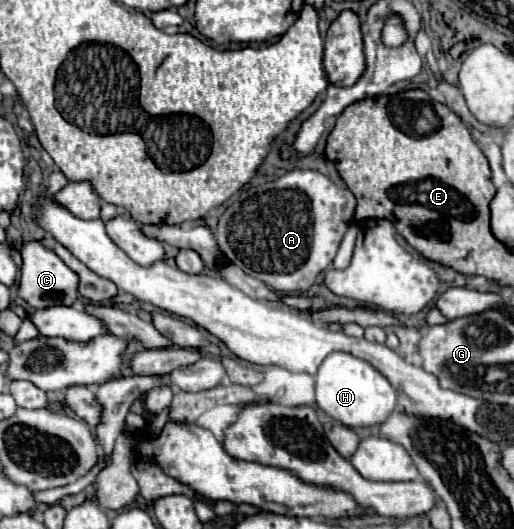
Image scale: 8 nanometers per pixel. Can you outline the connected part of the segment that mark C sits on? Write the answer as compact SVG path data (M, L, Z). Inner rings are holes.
M31 240L31 242L25 242L21 256L23 256L23 264L19 270L19 284L17 284L17 296L21 300L25 300L33 308L47 308L57 304L71 306L77 300L79 278L75 272L71 272L65 266L65 262L57 254L43 248L39 242Z

